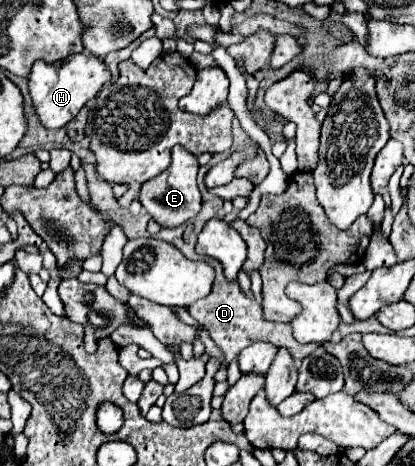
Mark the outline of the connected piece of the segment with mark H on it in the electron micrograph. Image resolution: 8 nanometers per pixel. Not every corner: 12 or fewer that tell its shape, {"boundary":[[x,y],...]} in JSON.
{"boundary":[[91,52],[37,60],[29,90],[41,124],[65,126],[111,80]]}

